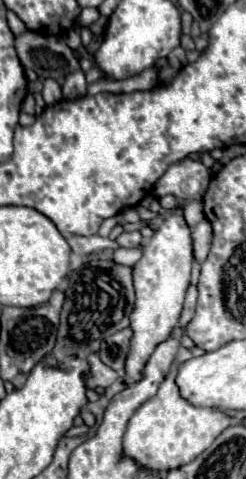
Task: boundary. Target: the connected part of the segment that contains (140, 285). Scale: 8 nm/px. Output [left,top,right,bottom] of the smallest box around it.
[124,210,192,386]

